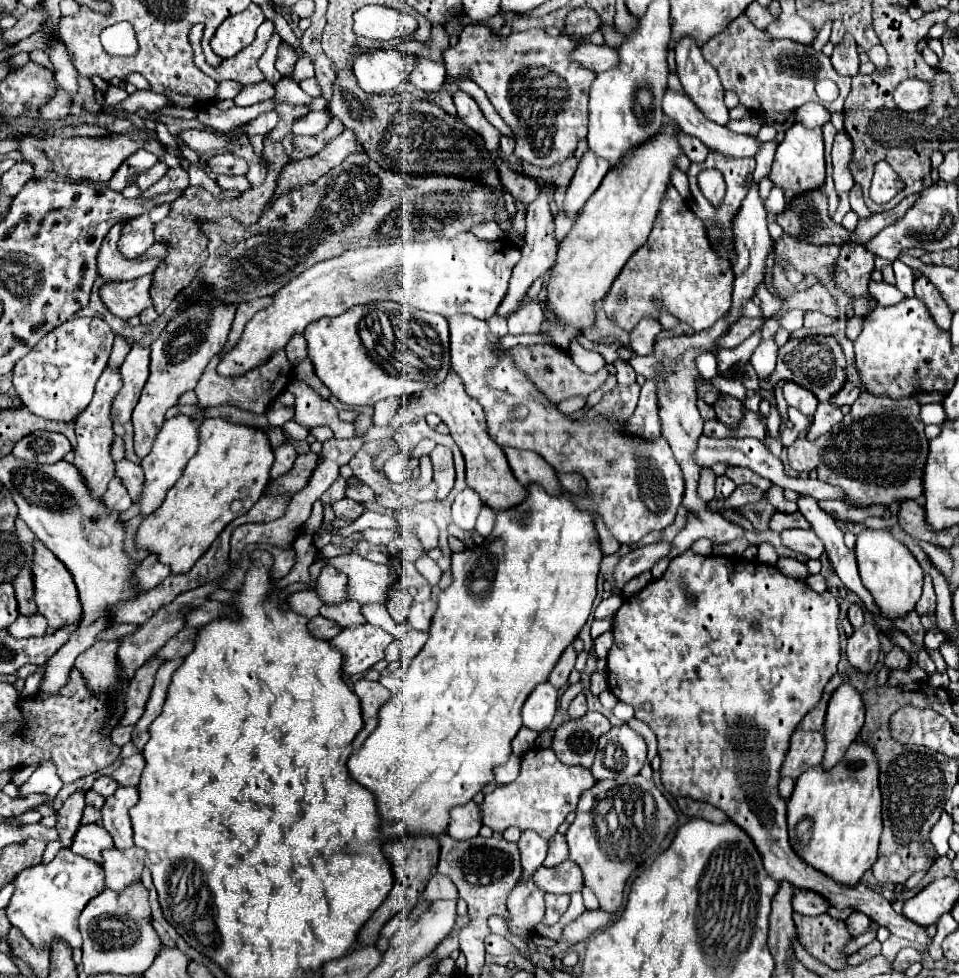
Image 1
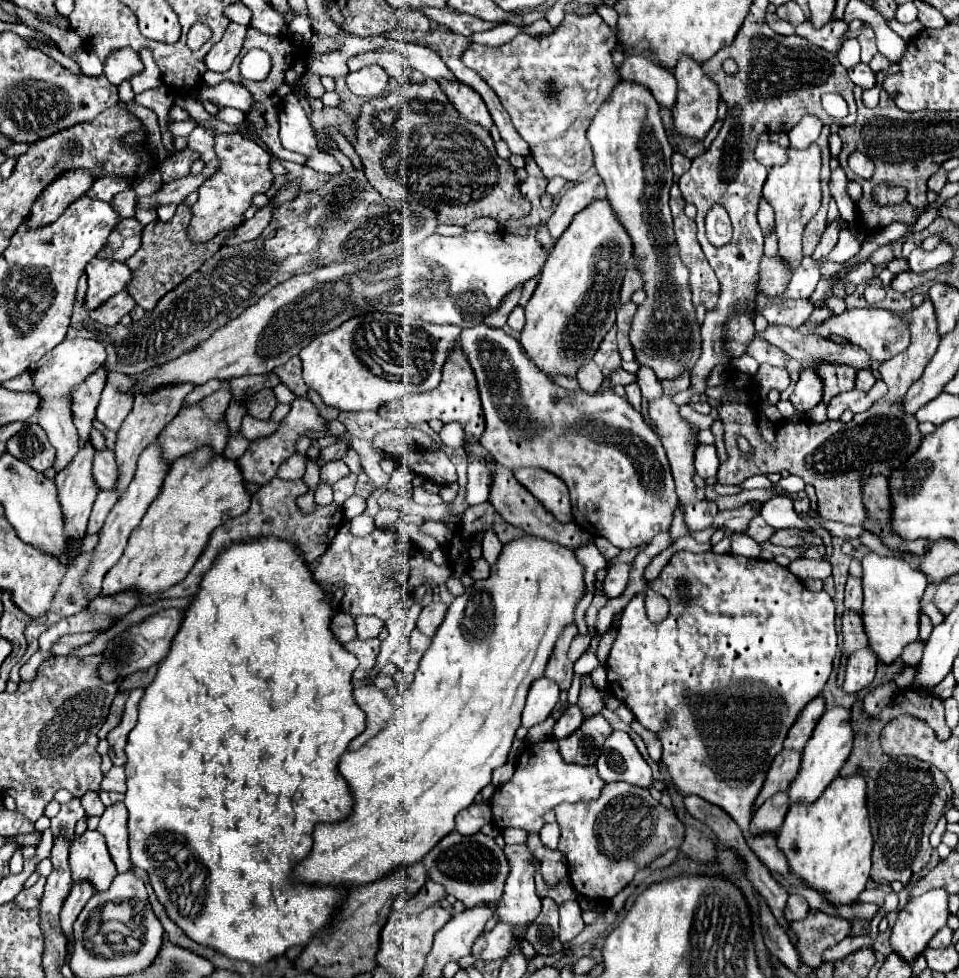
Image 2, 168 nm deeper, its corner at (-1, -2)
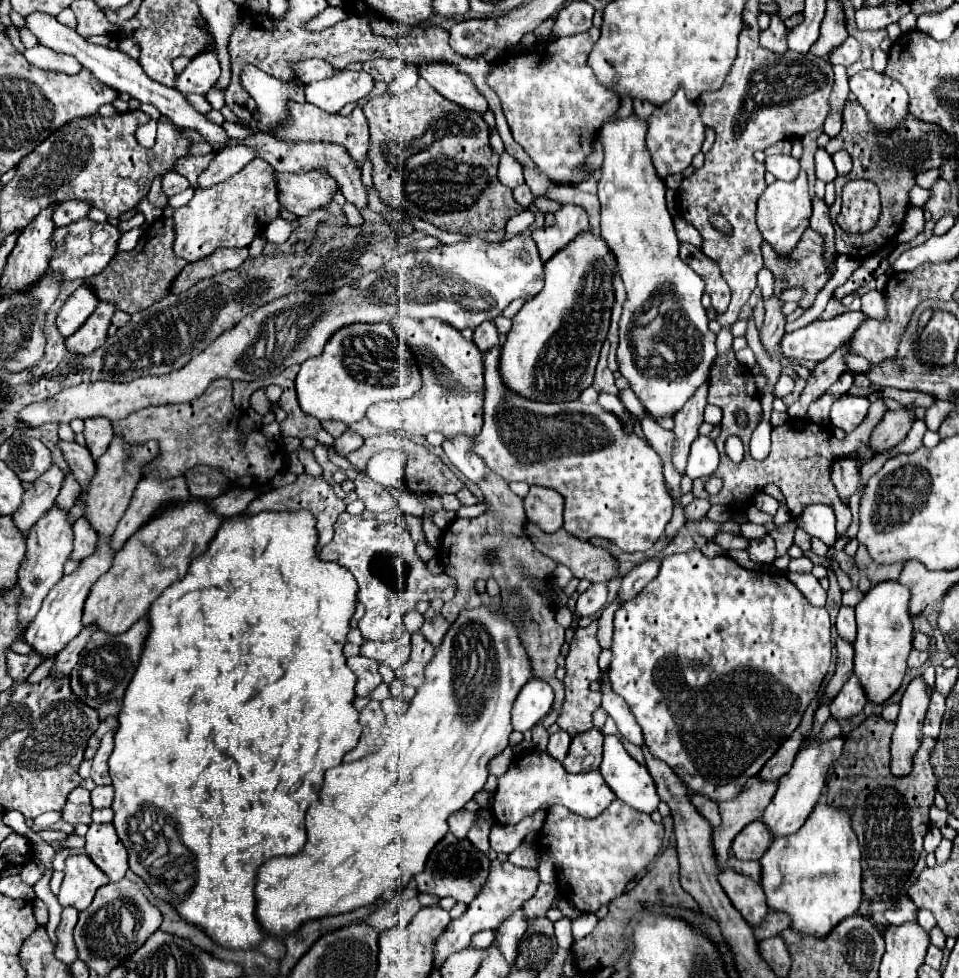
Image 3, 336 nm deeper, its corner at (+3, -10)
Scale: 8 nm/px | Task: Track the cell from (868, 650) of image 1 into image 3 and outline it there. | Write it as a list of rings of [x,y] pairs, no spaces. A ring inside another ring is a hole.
[[[852,676],[846,686],[840,690],[840,694],[830,704],[830,716],[836,720],[846,720],[862,712],[866,704],[866,694],[858,682],[856,676]]]

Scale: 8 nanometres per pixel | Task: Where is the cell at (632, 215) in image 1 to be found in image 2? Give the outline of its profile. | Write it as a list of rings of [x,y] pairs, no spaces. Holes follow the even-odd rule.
[[[608,198],[594,200],[586,210],[574,216],[568,230],[558,238],[554,250],[548,254],[548,260],[540,274],[538,288],[524,308],[526,326],[520,332],[520,342],[526,354],[530,354],[532,362],[536,362],[542,372],[550,376],[554,374],[576,376],[578,368],[588,360],[592,360],[602,338],[616,322],[616,308],[620,306],[618,292],[622,286],[622,278],[628,266],[632,264],[632,258],[634,258],[634,244],[628,232],[624,230],[622,222],[618,220],[616,212],[612,210]]]

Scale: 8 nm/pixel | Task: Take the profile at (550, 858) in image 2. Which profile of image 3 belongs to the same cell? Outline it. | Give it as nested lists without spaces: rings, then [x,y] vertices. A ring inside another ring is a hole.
[[[540,884],[538,892],[524,904],[524,916],[526,920],[532,920],[532,918],[538,918],[538,916],[546,916],[546,912],[552,908],[552,902],[554,898],[558,896],[558,890],[556,886],[550,886],[550,884]]]

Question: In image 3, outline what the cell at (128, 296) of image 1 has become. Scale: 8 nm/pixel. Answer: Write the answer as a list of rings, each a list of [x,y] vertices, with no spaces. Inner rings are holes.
[[[100,302],[96,310],[88,316],[88,320],[80,326],[80,330],[76,330],[74,336],[66,340],[66,348],[72,354],[80,354],[80,356],[88,356],[96,348],[100,348],[106,342],[106,330],[110,326],[110,318],[114,310],[116,308],[112,302]]]

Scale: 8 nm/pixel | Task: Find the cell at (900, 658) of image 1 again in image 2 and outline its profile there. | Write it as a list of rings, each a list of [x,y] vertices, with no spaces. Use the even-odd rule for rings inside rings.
[[[912,642],[912,644],[908,644],[908,646],[904,648],[904,652],[902,652],[904,664],[916,666],[916,664],[920,662],[920,658],[922,658],[922,648],[924,648],[922,642]]]

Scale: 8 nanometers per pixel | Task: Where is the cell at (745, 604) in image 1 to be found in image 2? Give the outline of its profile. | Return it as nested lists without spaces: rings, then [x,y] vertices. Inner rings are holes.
[[[716,552],[674,554],[662,574],[650,582],[650,588],[668,598],[670,614],[664,622],[652,624],[644,610],[646,594],[636,594],[628,602],[620,614],[618,634],[606,662],[610,694],[630,706],[644,728],[658,734],[664,748],[662,762],[682,796],[696,794],[726,810],[740,826],[750,850],[770,872],[784,876],[790,886],[810,888],[802,878],[790,874],[788,860],[776,844],[776,832],[752,834],[750,822],[770,762],[780,754],[784,738],[802,708],[822,692],[832,674],[832,662],[838,650],[832,598],[824,590],[806,590],[788,568],[778,566],[774,560]],[[680,580],[690,584],[690,606],[680,602]]]

